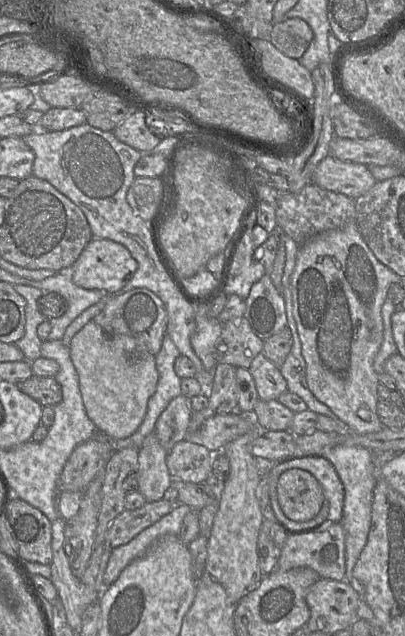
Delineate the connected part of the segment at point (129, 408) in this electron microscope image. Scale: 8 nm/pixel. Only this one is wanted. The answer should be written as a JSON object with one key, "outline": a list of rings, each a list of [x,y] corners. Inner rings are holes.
{"outline":[[[94,321],[87,323],[69,344],[71,360],[79,376],[79,387],[89,419],[96,429],[115,440],[133,435],[142,424],[149,399],[157,388],[158,371],[155,357],[147,349],[128,337],[109,336]]]}

